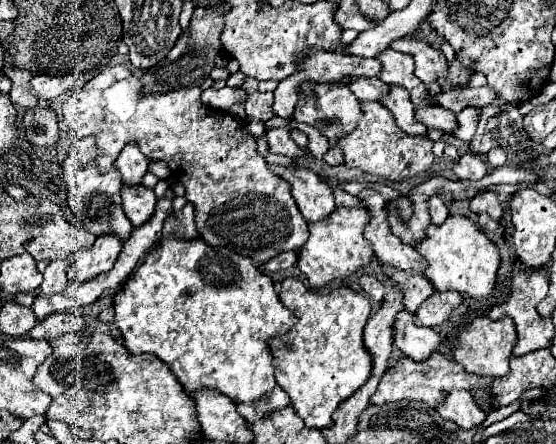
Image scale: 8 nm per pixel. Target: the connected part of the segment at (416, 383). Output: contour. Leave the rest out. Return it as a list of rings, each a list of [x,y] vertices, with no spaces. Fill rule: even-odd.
[[[442,353],[430,355],[426,361],[420,361],[420,363],[414,359],[402,359],[398,365],[394,365],[392,369],[388,369],[382,375],[376,393],[370,397],[370,403],[384,405],[384,403],[406,399],[406,401],[422,401],[428,407],[436,407],[438,403],[442,403],[442,399],[446,399],[446,395],[450,391],[462,389],[462,391],[470,391],[470,393],[490,393],[492,381],[494,379],[490,379],[490,377],[470,375],[456,361],[446,359]]]

